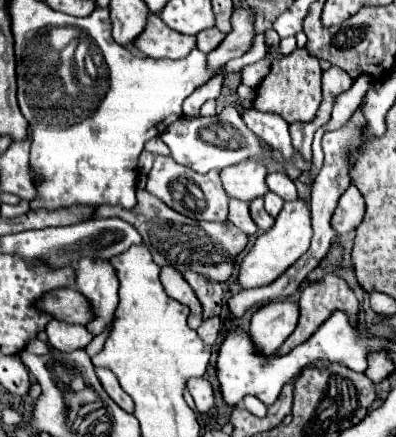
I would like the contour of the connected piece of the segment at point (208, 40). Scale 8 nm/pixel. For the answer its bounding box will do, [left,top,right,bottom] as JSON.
[196,28,224,54]

